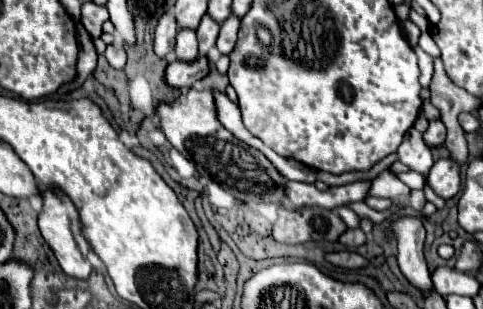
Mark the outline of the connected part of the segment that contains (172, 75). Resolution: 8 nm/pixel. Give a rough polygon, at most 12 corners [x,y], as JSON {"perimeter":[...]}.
{"perimeter":[[207,58],[171,62],[165,82],[171,88],[193,88],[207,74]]}

